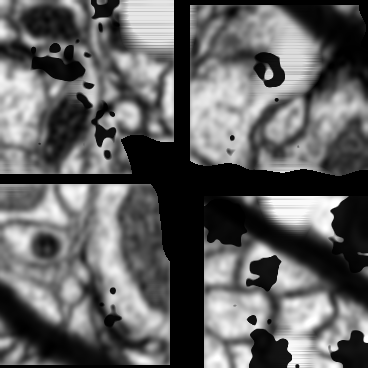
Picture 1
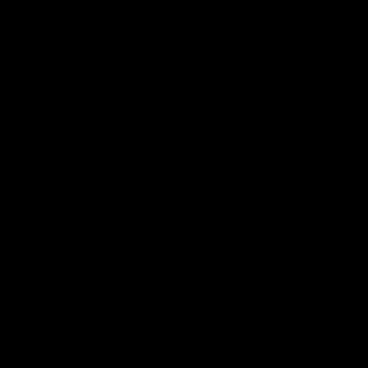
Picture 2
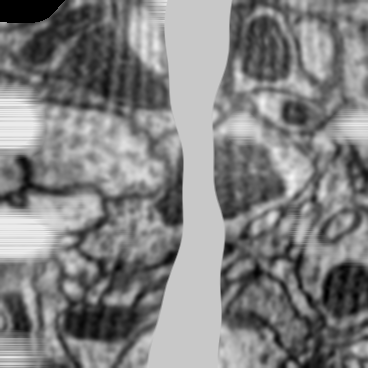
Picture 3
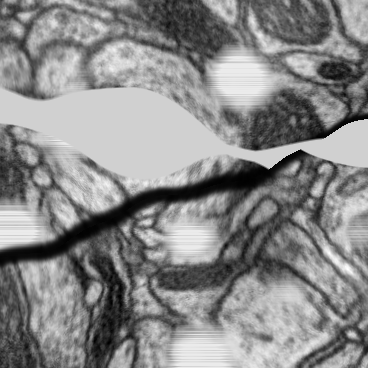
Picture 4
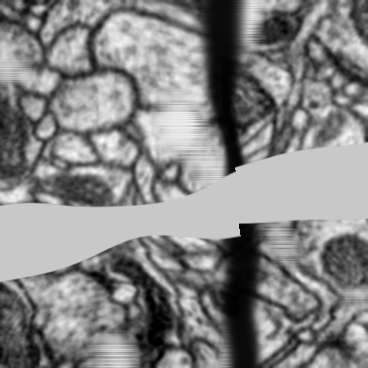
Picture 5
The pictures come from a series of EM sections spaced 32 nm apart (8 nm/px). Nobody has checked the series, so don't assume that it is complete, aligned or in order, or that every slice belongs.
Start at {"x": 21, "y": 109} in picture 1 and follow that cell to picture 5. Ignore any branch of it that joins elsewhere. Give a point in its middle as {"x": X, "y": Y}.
{"x": 72, "y": 300}

